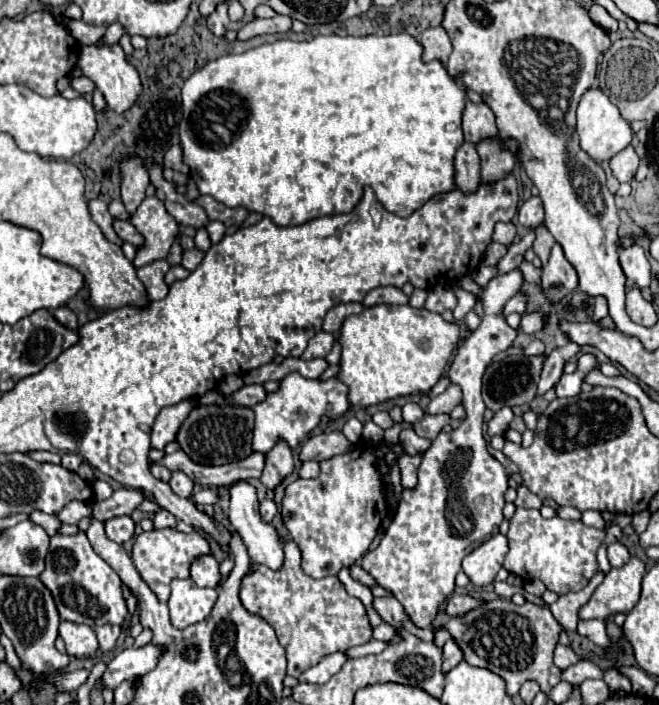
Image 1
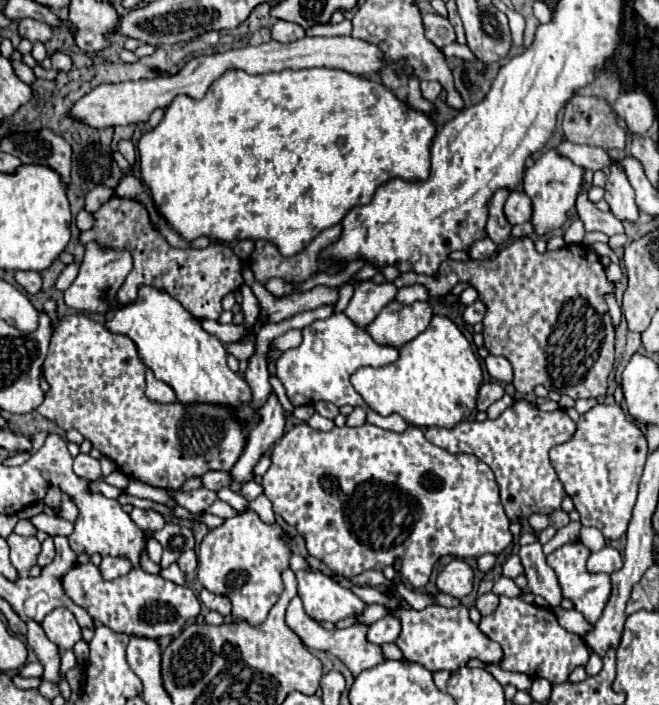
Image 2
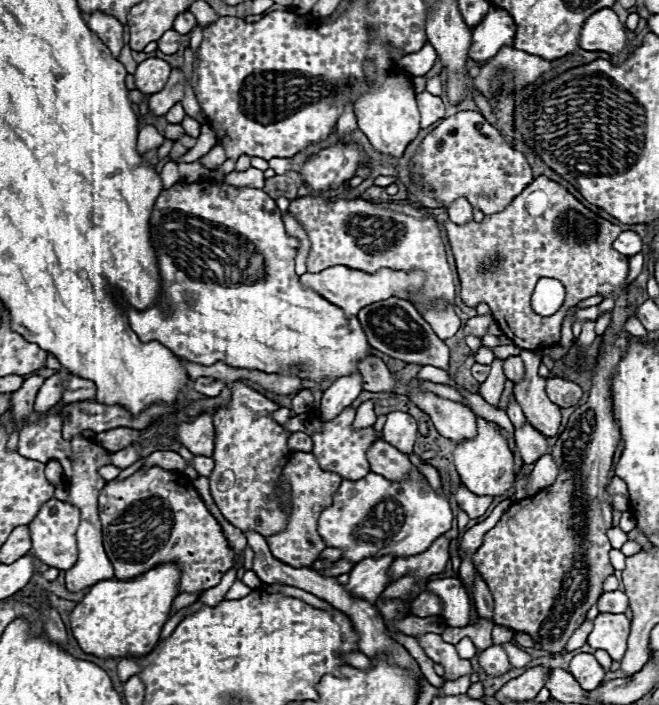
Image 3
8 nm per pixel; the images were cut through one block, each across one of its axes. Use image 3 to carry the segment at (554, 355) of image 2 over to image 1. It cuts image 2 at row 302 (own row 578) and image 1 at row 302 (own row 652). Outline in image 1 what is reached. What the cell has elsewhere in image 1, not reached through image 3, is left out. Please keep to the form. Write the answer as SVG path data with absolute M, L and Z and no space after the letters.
M556 244L550 252L548 264L542 268L542 290L548 294L548 300L556 304L568 294L572 294L576 286L578 286L576 270L564 258L560 244Z

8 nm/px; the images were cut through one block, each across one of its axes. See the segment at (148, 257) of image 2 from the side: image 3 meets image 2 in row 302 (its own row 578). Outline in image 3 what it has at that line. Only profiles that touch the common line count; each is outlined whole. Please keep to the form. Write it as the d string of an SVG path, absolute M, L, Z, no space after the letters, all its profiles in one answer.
M142 466L138 472L134 472L124 480L112 480L100 492L98 514L102 520L104 548L118 580L134 578L164 562L176 562L182 568L180 592L204 592L208 588L214 588L234 564L234 552L228 546L228 540L222 534L220 524L208 512L200 494L192 486L192 480L184 472L164 470L158 466L154 468Z

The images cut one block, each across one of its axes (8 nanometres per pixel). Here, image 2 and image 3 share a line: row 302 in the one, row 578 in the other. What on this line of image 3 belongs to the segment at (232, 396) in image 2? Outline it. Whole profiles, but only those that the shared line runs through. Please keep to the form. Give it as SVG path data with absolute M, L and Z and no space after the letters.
M164 562L150 568L132 580L102 580L78 602L70 614L72 634L80 648L100 658L142 656L154 650L160 640L160 630L166 624L174 598L180 594L180 566Z

